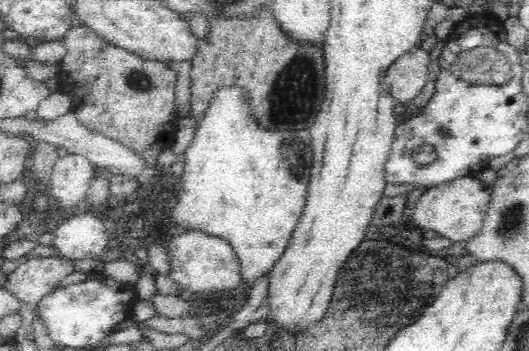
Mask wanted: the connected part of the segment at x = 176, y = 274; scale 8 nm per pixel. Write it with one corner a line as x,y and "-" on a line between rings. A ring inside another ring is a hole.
190,229
172,236
168,248
171,267
168,276
180,286
185,296
208,297
232,290
242,282
240,259
228,240
211,236
202,230

